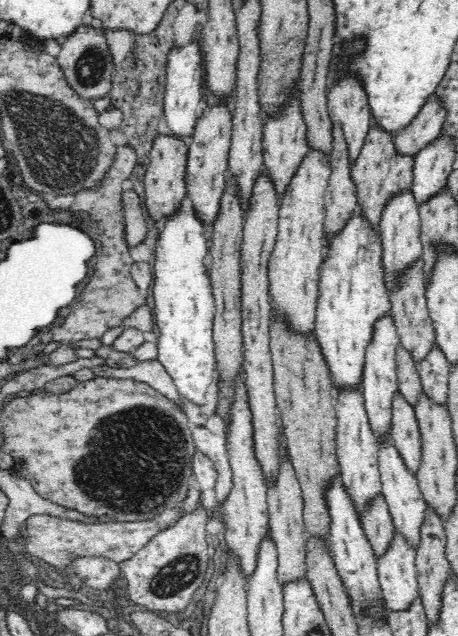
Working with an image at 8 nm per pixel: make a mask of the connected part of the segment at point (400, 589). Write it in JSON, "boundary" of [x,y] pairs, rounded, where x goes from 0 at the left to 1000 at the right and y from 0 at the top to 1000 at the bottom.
{"boundary":[[[865,838],[845,876],[825,884],[825,912],[843,942],[841,951],[854,962],[897,961],[913,940],[906,879],[908,866]]]}

